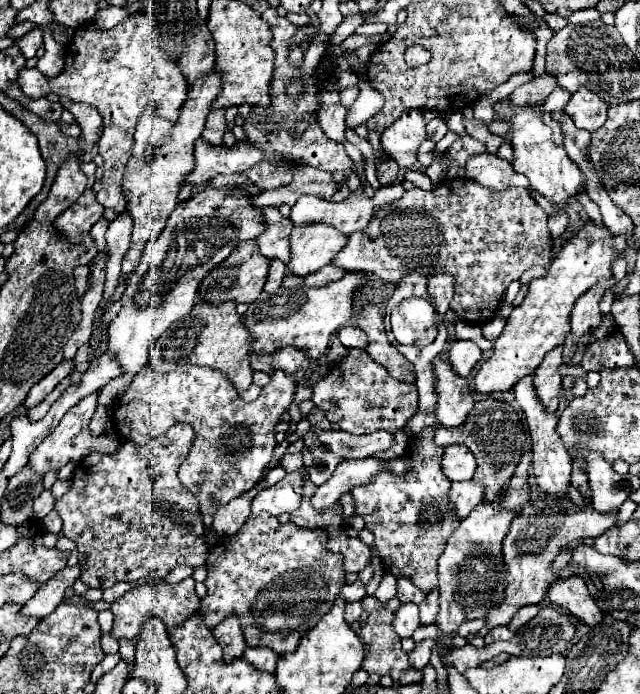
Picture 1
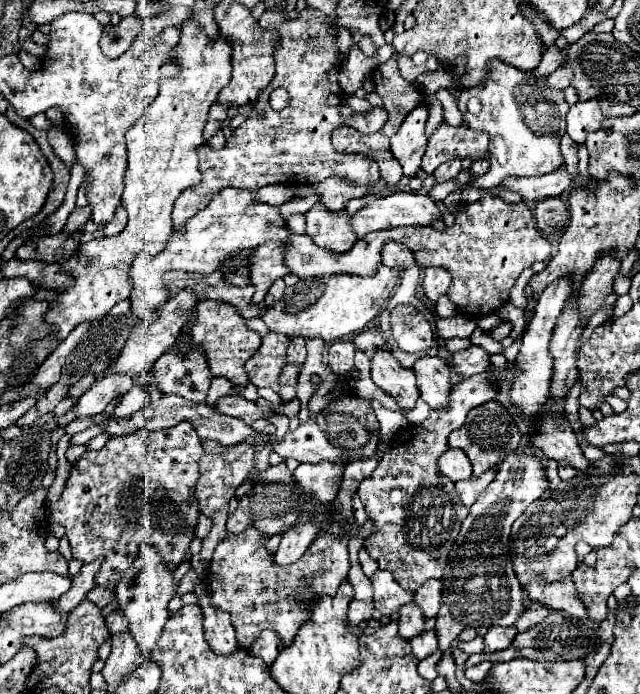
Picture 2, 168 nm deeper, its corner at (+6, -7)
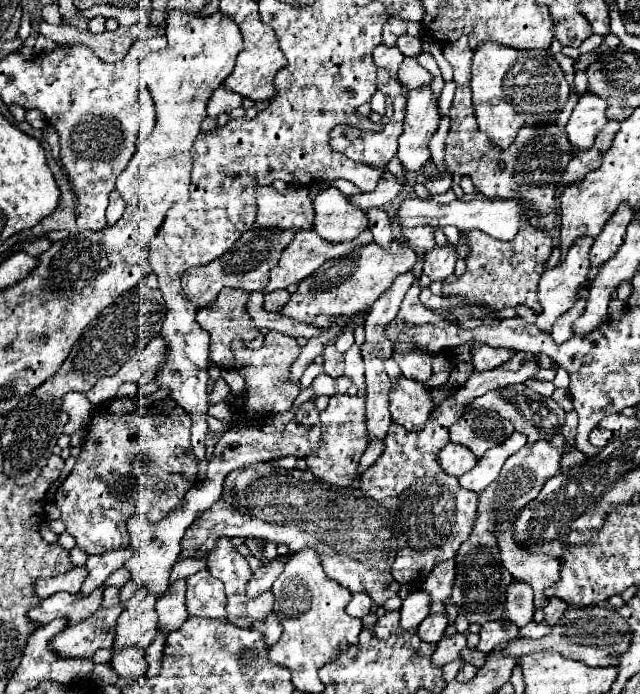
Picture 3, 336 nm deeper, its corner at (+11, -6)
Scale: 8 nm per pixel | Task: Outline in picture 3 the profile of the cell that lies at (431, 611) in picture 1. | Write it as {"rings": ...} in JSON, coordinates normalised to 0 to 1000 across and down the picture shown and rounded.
{"rings":[[[711,805],[702,808],[689,808],[677,817],[677,823],[664,831],[658,849],[667,852],[673,857],[677,866],[695,866],[711,843],[711,826],[714,826],[714,814]]]}

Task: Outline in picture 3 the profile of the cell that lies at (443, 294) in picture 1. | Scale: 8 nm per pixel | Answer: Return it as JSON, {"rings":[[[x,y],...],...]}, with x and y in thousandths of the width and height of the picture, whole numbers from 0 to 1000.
{"rings":[[[680,353],[664,365],[661,393],[667,393],[673,405],[692,405],[711,388],[711,376],[714,376],[714,362],[708,353],[695,353],[695,356]]]}

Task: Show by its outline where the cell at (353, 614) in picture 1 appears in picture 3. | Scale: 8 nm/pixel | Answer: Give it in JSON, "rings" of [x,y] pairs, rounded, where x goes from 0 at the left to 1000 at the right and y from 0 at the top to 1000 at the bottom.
{"rings":[[[564,852],[552,857],[548,869],[542,872],[542,883],[552,889],[570,889],[580,880],[580,872],[583,872],[583,863],[570,852]]]}

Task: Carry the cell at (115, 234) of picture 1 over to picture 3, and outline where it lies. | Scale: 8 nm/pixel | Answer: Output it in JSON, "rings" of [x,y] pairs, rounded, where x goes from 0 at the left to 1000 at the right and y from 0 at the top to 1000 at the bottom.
{"rings":[[[180,272],[173,278],[173,290],[170,290],[170,298],[167,298],[167,321],[180,321],[192,310],[192,301],[195,301],[195,290],[192,290],[189,278]]]}

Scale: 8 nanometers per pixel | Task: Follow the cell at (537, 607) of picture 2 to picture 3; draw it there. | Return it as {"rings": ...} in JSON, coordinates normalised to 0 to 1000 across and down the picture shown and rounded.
{"rings":[[[861,863],[848,880],[852,880],[852,898],[867,901],[880,889],[880,883],[886,880],[886,869],[880,863]]]}

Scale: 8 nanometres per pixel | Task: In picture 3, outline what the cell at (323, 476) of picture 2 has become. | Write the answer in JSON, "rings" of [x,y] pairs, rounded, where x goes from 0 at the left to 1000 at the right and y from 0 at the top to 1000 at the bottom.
{"rings":[[[542,566],[520,569],[514,586],[502,592],[500,644],[478,660],[481,677],[514,699],[545,702],[548,693],[558,687],[558,673],[564,656],[573,647],[573,638],[577,638],[577,621],[570,612],[570,572],[561,569],[548,572]]]}

